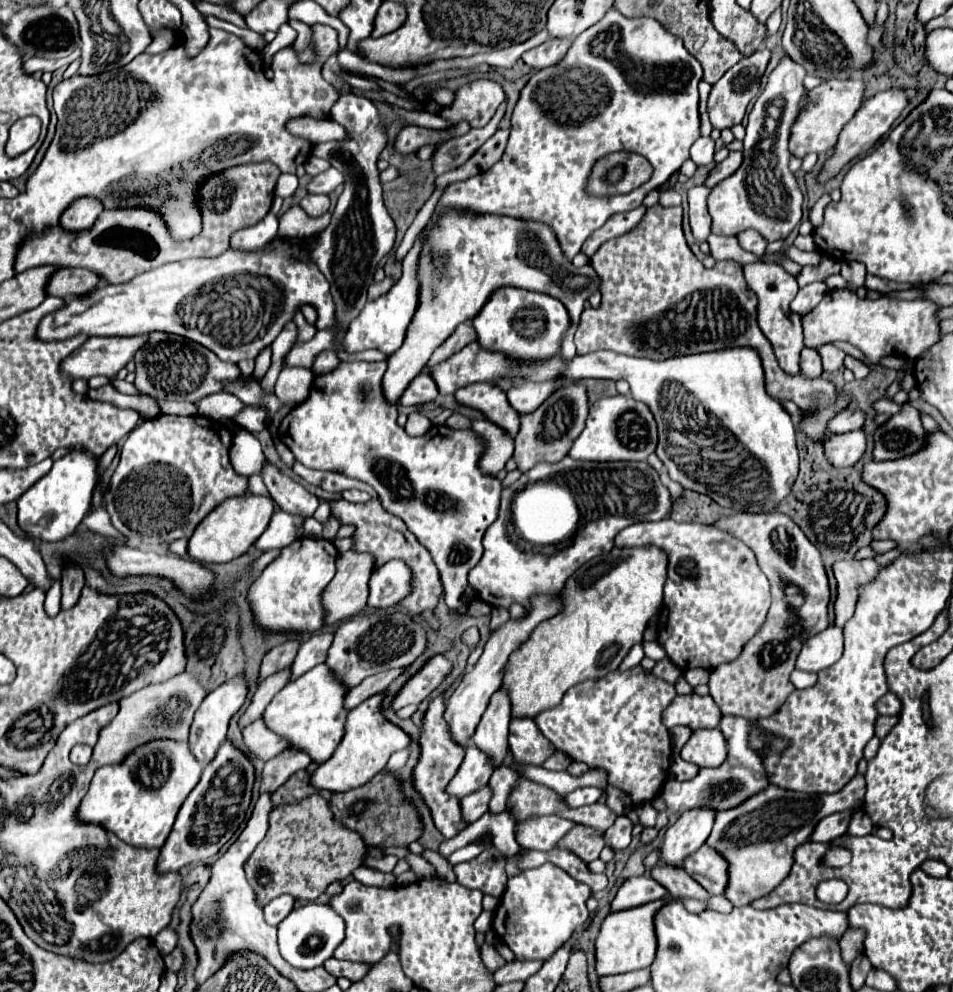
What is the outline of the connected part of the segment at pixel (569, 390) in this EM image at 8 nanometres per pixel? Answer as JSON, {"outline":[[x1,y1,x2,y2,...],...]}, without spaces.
{"outline":[[562,384,550,398,542,402,542,406,538,406,530,414,522,414,520,430,516,434,516,450,514,450,518,468,526,472,540,460,548,462,562,460,570,452,572,442,584,430,586,416,588,416,588,394,586,386,582,384]]}

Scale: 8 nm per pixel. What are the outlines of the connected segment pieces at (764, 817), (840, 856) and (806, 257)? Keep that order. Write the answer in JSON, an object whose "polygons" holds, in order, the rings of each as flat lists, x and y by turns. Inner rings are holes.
{"polygons":[[[857,773,850,780,848,786,840,790,840,793,802,794,802,792,788,792,788,790,782,790,782,788,768,786,768,788,764,788,764,792,756,792,756,796,750,796,748,800,744,800,744,804,740,804,736,808,730,808,728,812,718,812,716,824,714,824,712,834,706,840,706,844,716,848,730,862,730,882,728,882,728,888,726,888,724,896,734,906,746,906,752,900,768,896,768,892,772,892,776,886,780,886,780,882,788,876,788,872,794,864,794,850,800,844,806,844,810,840,810,834,814,832,818,822,828,814,861,806,865,793,865,777]],[[832,846,832,850,828,850,826,856,824,856,824,864,826,866,834,866,834,868,842,868,842,866,850,864,850,854,844,848]],[[782,246,782,250,784,250,786,256,800,266,818,266,820,258,822,258,822,254,818,254,818,252,802,252,794,246]]]}

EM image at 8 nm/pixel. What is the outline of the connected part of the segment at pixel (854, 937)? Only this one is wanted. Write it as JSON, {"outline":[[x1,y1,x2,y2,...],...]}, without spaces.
{"outline":[[848,928,839,940,841,956,844,962,850,965,863,949,866,932,863,929]]}

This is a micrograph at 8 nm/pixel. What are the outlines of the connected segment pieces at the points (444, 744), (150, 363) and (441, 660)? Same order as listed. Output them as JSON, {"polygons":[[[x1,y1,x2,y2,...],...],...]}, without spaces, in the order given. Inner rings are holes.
{"polygons":[[[438,696,432,700,432,704,424,716,420,744,422,744,422,754,414,768,414,784,416,784,416,790,424,796,426,804,430,806,436,828,448,840,448,838,456,836,456,832,464,830,468,824,460,816,460,800,456,800,454,796,448,796,448,792,446,792,448,782,454,778,454,774,458,772,458,768,464,760,464,750,460,748,460,744,456,744,452,740,452,736,448,736,448,726,444,720,444,696]],[[152,332,150,342,136,352,134,364,136,364,134,384,140,392,162,400,178,400,192,404,198,404,202,398,220,392,228,382,240,376,240,368,236,364,222,362,208,348,166,332]],[[434,656,428,660,428,664,408,680,408,684,400,690,396,696,392,708,400,710,408,704,420,704,424,698,428,698,440,684,442,680,452,672,452,662,444,656]]]}

